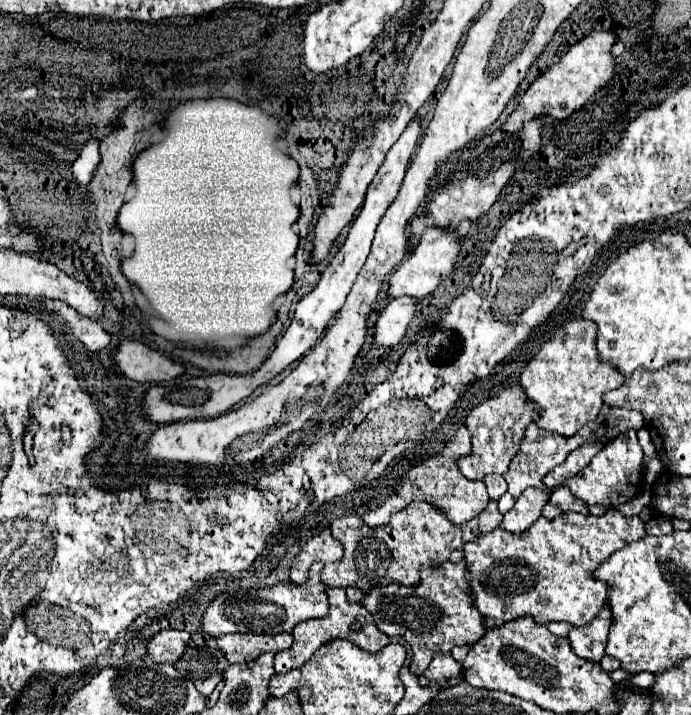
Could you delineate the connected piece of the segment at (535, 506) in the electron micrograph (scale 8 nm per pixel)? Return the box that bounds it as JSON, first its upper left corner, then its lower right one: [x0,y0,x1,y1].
[501,489,553,533]

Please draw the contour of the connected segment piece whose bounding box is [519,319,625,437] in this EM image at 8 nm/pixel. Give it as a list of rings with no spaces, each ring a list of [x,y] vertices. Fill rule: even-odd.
[[[571,319],[559,333],[555,333],[541,349],[529,359],[519,375],[519,383],[525,387],[527,399],[535,403],[539,417],[533,421],[545,431],[561,435],[575,435],[585,423],[597,417],[603,407],[603,393],[617,389],[625,383],[611,365],[601,363],[595,349],[597,325],[587,319]]]

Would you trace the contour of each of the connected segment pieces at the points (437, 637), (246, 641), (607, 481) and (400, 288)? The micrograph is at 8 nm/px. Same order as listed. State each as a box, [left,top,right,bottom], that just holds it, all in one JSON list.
[[361,561,485,675],[217,633,293,663],[563,431,643,509],[387,227,461,299]]

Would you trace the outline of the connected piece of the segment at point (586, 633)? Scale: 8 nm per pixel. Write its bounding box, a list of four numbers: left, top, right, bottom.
[569,607,611,661]

